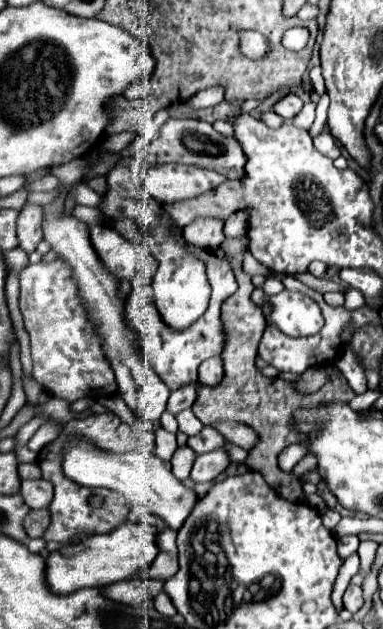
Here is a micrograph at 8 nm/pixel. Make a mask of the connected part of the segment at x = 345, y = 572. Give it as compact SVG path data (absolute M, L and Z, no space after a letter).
M351 555L349 559L343 561L343 565L341 565L341 569L339 569L339 575L337 575L335 583L333 583L333 593L331 593L331 599L333 605L335 605L335 609L337 609L337 613L341 613L341 609L343 609L341 597L343 597L343 593L345 593L349 581L351 581L351 577L353 577L357 571L359 571L359 555Z

